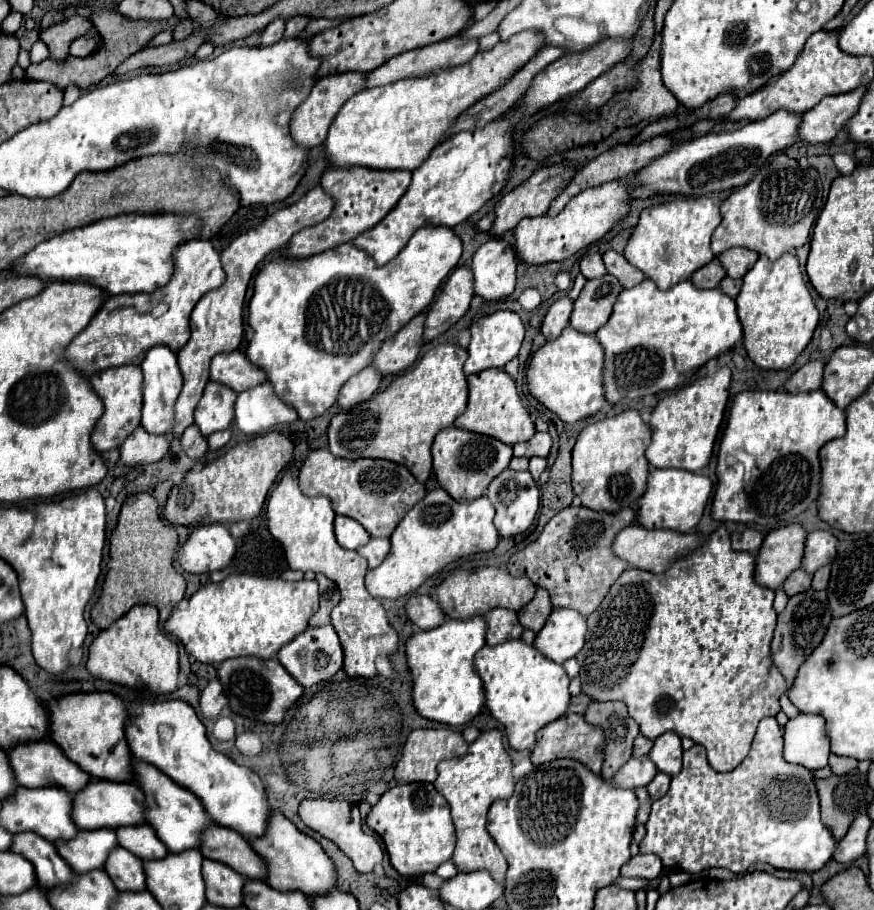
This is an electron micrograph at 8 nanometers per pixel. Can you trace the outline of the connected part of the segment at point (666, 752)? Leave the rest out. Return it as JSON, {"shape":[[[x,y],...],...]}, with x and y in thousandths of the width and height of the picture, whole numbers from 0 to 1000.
{"shape":[[[769,803],[755,808],[748,814],[748,821],[744,823],[741,832],[748,836],[748,841],[753,843],[753,847],[771,854],[778,849],[780,845],[780,819],[778,819],[778,810]]]}

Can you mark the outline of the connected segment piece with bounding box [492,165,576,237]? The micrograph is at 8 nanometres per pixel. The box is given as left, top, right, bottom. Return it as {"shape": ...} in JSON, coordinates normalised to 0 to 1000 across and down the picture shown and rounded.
{"shape":[[[632,181],[632,184],[620,184],[620,186],[611,188],[606,197],[602,197],[597,203],[593,203],[590,208],[586,208],[584,212],[579,212],[570,221],[570,225],[568,225],[568,241],[565,241],[565,247],[563,247],[563,256],[572,260],[579,254],[584,254],[588,247],[593,247],[595,241],[622,236],[627,232],[629,223],[634,221],[634,216],[638,216],[643,212],[643,208],[648,208],[648,203],[657,195],[657,190],[659,190],[657,181]]]}

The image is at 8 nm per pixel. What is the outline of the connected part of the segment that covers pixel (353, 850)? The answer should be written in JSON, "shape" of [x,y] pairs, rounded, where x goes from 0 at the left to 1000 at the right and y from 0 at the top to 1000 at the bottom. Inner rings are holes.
{"shape":[[[348,878],[341,887],[341,896],[343,900],[355,909],[359,911],[362,915],[366,915],[368,920],[382,924],[387,929],[389,935],[394,935],[407,957],[412,959],[423,959],[428,957],[428,953],[432,948],[437,948],[437,931],[435,926],[430,924],[430,920],[416,915],[414,911],[414,900],[412,900],[412,891],[410,891],[410,885],[405,882],[396,882],[396,880],[373,880],[373,878]]]}

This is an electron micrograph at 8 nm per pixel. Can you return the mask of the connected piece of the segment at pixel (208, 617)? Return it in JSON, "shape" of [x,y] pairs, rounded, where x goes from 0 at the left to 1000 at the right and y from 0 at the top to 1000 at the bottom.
{"shape":[[[268,630],[261,632],[254,641],[238,641],[231,647],[227,647],[211,669],[199,669],[192,678],[188,691],[190,696],[199,696],[213,711],[213,715],[231,726],[252,731],[259,724],[265,722],[300,722],[309,724],[316,722],[323,709],[332,707],[341,696],[346,696],[352,689],[352,680],[364,671],[364,641],[362,638],[325,638],[320,634],[293,634],[281,630]]]}

